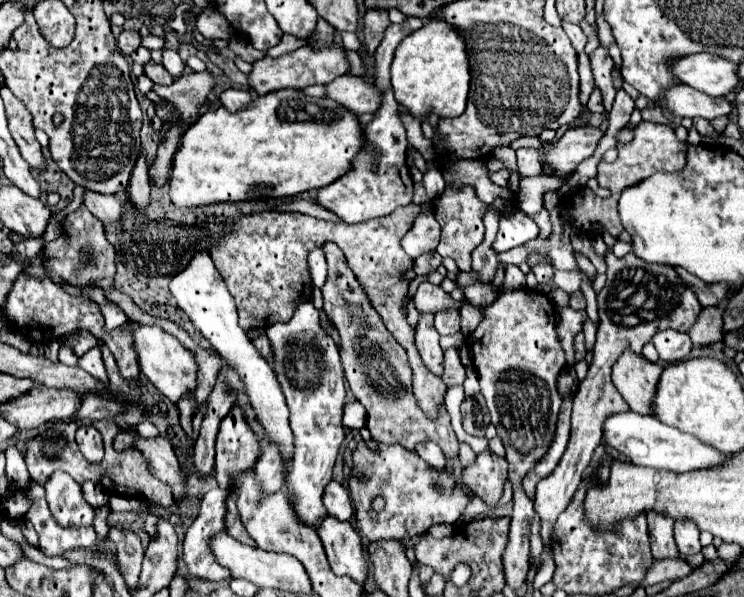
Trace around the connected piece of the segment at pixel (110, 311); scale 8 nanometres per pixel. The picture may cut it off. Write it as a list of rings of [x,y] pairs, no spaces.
[[[110,304],[99,306],[102,310],[104,317],[104,328],[106,328],[106,330],[114,330],[114,328],[118,328],[120,324],[124,324],[126,316],[124,316],[124,312],[122,312],[117,305]]]

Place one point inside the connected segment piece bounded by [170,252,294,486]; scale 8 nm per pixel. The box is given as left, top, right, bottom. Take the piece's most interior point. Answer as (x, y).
(199, 290)

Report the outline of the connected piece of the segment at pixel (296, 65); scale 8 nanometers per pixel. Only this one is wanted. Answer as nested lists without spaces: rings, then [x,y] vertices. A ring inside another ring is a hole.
[[[336,34],[336,46],[332,46],[332,48],[314,52],[310,46],[302,46],[280,58],[260,58],[252,64],[252,70],[248,74],[248,86],[256,94],[262,96],[262,94],[268,94],[268,92],[280,90],[280,88],[306,88],[312,84],[328,84],[336,76],[346,74],[346,70],[348,70],[342,50],[344,50],[344,46],[340,42],[340,36]]]

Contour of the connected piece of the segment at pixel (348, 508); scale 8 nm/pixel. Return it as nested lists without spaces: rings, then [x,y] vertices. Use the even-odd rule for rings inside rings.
[[[332,480],[328,482],[328,488],[324,488],[324,508],[330,516],[338,518],[338,520],[350,520],[352,516],[352,502],[350,502],[350,494],[348,490]]]

